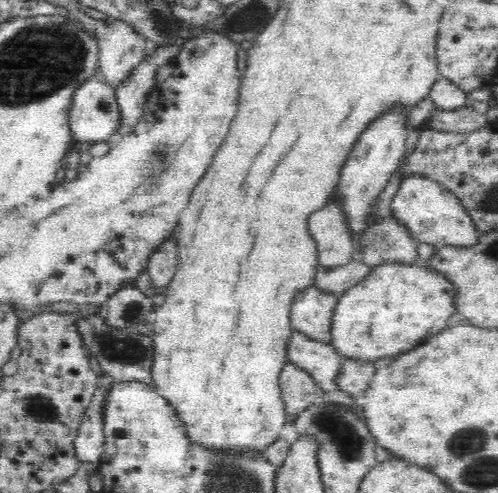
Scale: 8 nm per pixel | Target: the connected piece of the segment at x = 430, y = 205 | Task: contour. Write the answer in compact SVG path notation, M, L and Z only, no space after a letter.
M422 176L407 177L393 196L390 208L393 215L411 231L415 240L435 246L471 247L479 244L479 230L458 196Z

